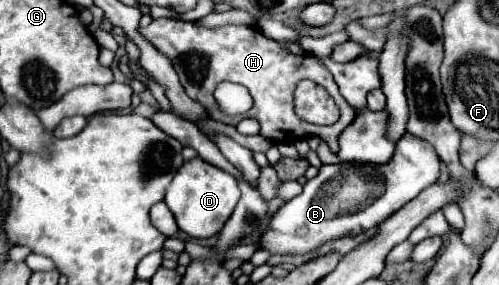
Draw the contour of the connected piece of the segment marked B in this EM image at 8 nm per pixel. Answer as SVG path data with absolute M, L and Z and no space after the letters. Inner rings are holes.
M406 132L396 142L396 152L386 164L348 162L322 166L318 176L304 184L302 194L284 202L276 210L276 214L270 218L268 230L260 234L256 244L272 254L300 256L320 248L322 244L348 236L360 236L392 216L406 202L414 200L424 188L432 186L438 176L440 160L436 150L428 142Z

